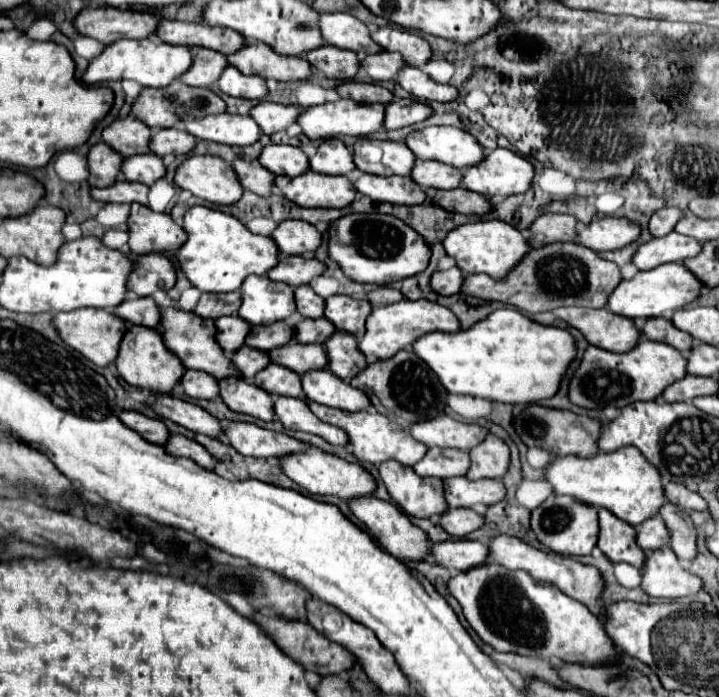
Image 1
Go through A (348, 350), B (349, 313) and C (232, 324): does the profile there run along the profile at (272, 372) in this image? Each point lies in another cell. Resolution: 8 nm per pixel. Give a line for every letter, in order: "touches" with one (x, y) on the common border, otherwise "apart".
A: apart
B: apart
C: apart

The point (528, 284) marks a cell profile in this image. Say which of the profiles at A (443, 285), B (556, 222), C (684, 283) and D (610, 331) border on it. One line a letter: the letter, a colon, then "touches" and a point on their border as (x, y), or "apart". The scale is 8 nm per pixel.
A: touches (462, 283)
B: touches (553, 242)
C: touches (611, 291)
D: touches (579, 306)

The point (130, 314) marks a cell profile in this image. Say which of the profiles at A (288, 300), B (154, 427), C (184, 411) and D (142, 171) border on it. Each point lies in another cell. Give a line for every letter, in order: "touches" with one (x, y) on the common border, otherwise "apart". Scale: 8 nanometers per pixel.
A: apart
B: apart
C: apart
D: apart

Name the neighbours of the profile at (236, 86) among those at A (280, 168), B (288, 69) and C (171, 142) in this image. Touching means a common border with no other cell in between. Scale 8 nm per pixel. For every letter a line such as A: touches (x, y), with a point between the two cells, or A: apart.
A: apart
B: touches (246, 74)
C: apart

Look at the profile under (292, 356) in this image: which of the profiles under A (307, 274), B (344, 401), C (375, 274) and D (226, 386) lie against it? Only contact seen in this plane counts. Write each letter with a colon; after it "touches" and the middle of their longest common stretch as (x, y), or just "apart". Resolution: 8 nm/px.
A: apart
B: touches (314, 370)
C: apart
D: apart

